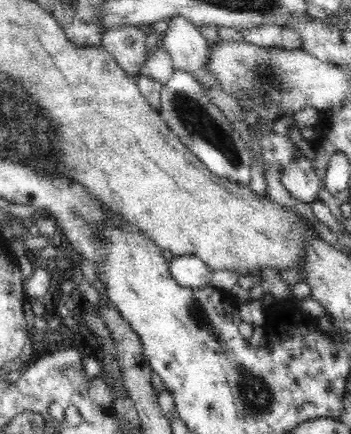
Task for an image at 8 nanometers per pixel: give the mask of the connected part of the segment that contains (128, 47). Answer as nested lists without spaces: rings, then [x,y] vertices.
[[[135,26],[113,27],[104,35],[103,50],[110,52],[127,75],[133,77],[144,65],[144,39],[145,35]]]

